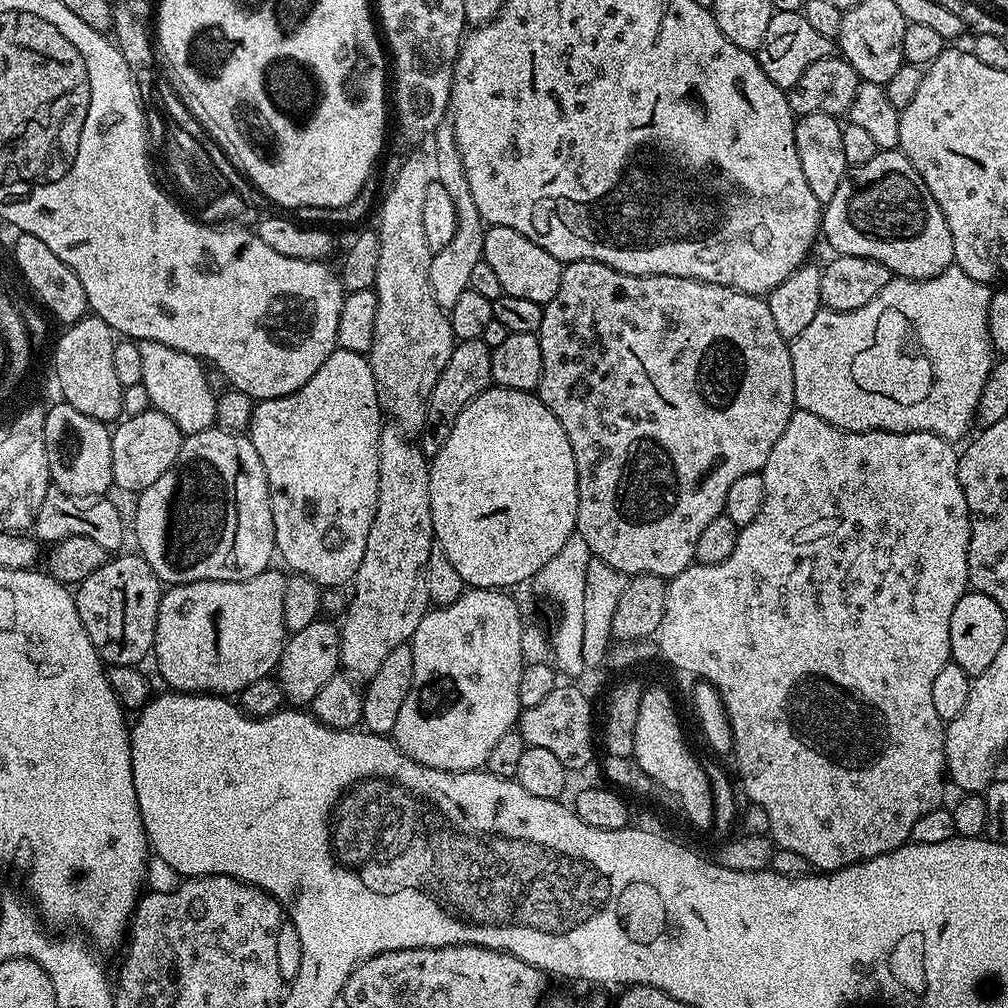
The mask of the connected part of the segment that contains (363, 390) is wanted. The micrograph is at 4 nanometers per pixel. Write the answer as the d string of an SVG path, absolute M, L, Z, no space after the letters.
M342 347L318 366L306 386L289 396L261 400L253 407L246 435L258 450L258 458L262 458L262 470L266 470L276 552L293 573L308 576L321 586L347 585L355 577L362 554L366 554L366 538L378 502L380 416L382 409L369 357Z

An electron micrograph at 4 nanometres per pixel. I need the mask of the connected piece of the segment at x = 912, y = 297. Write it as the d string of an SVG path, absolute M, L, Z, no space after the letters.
M953 266L929 280L894 278L878 295L870 298L866 306L858 306L858 310L822 310L816 315L814 322L810 322L810 326L806 326L806 330L802 330L802 334L798 334L790 344L796 408L822 418L822 422L841 428L843 432L929 432L943 440L957 442L956 440L967 434L968 427L974 424L976 407L982 398L982 386L986 386L986 378L994 363L992 339L988 333L988 311L992 294L993 289L989 285L970 278L962 269Z

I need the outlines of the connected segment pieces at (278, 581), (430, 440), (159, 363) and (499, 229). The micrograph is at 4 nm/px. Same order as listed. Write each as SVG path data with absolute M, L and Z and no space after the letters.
M269 570L258 574L249 580L199 580L189 584L171 585L161 595L160 605L158 606L158 622L154 630L154 642L152 643L151 655L156 656L156 668L160 671L160 676L165 680L169 689L177 692L187 692L189 694L211 694L213 696L235 697L243 692L250 682L267 680L277 671L280 663L280 655L284 649L286 639L286 629L284 626L284 614L282 612L282 601L286 598L286 582L284 581L285 573Z
M484 339L479 340L462 340L457 343L450 354L450 362L446 362L446 366L442 370L442 374L438 378L438 382L434 386L434 390L428 399L428 420L418 436L418 447L425 456L431 458L438 454L438 450L442 450L442 446L446 442L446 438L450 438L450 430L452 423L455 422L456 416L465 406L475 398L481 396L484 391L492 384L492 349L486 346Z
M153 340L139 341L142 350L142 384L146 386L146 394L150 394L150 402L155 411L166 414L178 426L178 430L185 436L193 436L202 430L213 427L216 424L216 400L217 393L212 393L208 385L208 376L204 373L205 365L199 359L185 352L174 350L170 346L162 346L162 342Z
M491 225L484 233L484 261L494 270L504 294L514 294L514 298L526 298L529 302L548 304L558 286L562 283L565 265L554 254L550 254L538 242L530 242L526 234L510 230L510 226Z

